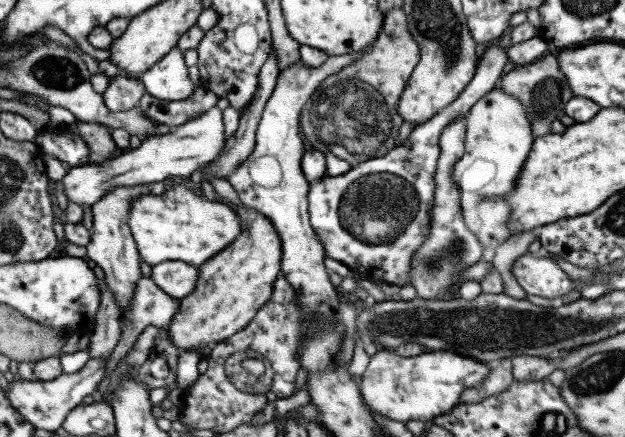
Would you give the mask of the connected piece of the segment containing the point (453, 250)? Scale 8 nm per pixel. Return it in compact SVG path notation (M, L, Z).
M467 114L448 123L440 135L440 154L435 169L436 184L434 186L434 206L432 206L432 224L428 236L424 238L424 245L412 257L412 270L410 270L410 286L416 289L418 299L434 300L445 299L444 291L456 281L462 279L464 271L474 263L483 259L485 249L472 230L468 230L464 222L464 214L460 206L460 190L452 180L452 169L456 162L462 158L465 151Z

